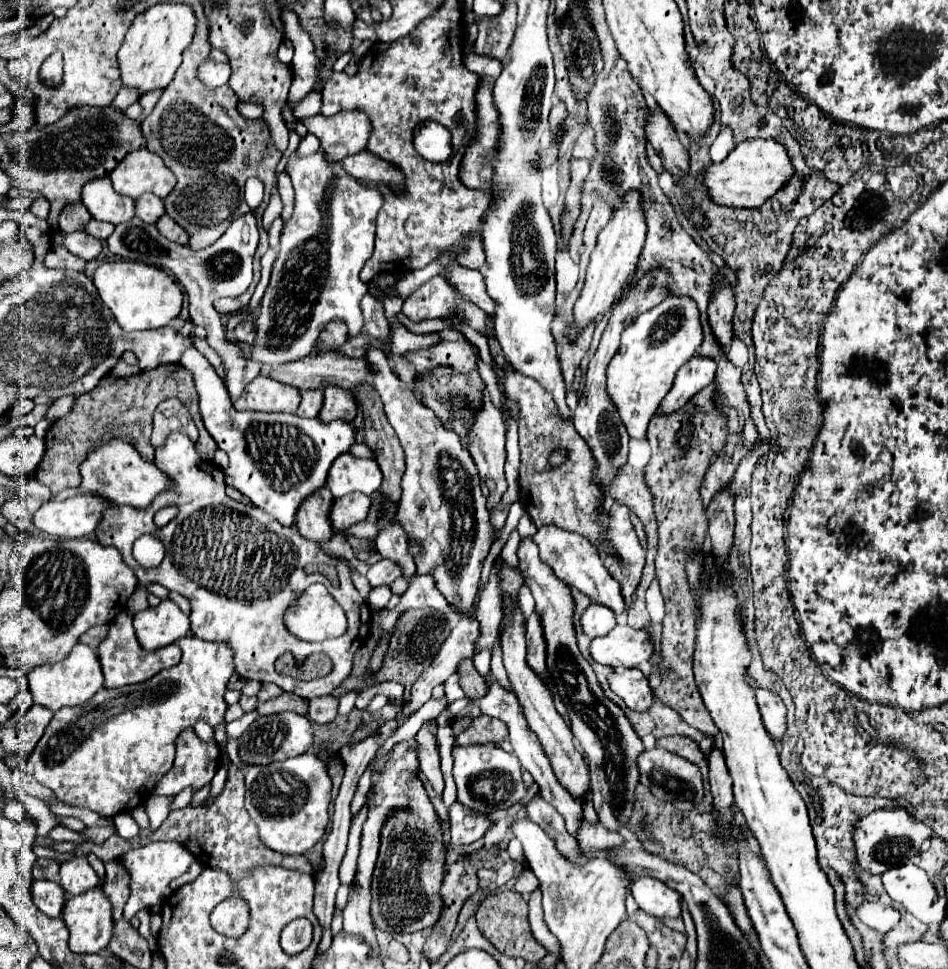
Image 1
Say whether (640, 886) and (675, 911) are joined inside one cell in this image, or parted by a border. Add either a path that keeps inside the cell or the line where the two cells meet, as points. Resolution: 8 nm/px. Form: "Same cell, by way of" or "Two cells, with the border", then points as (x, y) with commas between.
Same cell, by way of (659, 897)

